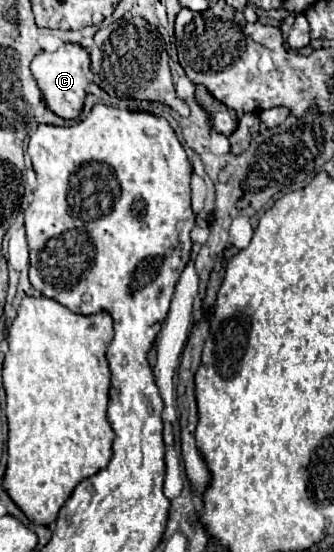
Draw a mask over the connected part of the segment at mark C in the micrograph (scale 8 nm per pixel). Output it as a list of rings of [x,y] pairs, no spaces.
[[[63,44],[55,52],[39,52],[31,62],[31,74],[37,82],[47,106],[61,118],[73,120],[83,110],[83,100],[87,96],[87,86],[93,80],[89,70],[89,54],[85,48],[77,44]]]

